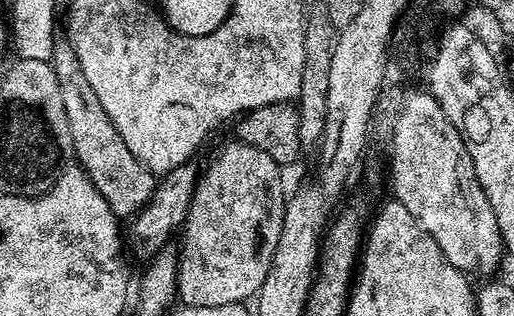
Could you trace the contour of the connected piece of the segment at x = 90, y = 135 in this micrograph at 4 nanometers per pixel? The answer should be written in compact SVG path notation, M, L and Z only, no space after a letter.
M66 41L56 42L52 49L50 65L57 73L57 86L61 89L61 101L65 105L65 117L69 120L69 137L73 159L93 181L97 193L105 197L109 209L120 220L130 220L153 197L157 182L156 172L151 171L125 145L121 133L109 121L109 113L105 113L105 105L97 101L97 93L93 93L93 85L81 70L77 61L77 53Z

